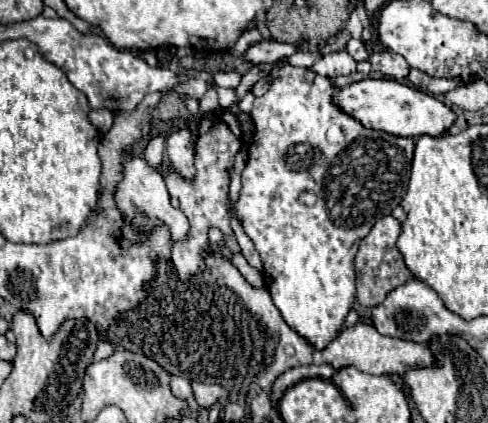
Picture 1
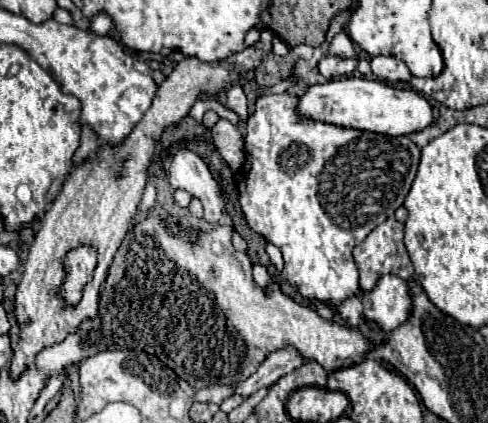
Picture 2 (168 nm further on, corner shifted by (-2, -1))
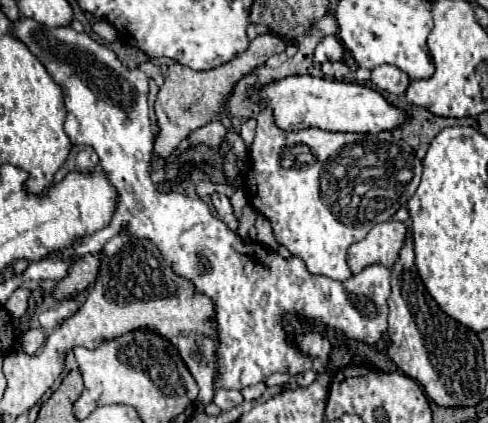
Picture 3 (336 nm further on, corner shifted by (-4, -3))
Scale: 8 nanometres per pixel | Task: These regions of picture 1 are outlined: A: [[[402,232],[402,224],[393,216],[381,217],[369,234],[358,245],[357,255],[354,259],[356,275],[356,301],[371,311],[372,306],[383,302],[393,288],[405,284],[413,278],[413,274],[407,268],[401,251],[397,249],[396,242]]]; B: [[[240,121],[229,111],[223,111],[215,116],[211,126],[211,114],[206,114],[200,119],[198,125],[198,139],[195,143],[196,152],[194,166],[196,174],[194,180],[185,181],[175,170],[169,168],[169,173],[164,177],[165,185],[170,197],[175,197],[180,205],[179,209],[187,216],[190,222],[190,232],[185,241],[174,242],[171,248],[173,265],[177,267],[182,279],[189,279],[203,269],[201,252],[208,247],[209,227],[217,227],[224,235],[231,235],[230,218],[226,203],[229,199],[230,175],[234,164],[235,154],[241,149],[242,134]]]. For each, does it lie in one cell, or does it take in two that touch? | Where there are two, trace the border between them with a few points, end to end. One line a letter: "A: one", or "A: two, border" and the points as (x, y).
A: one
B: one

